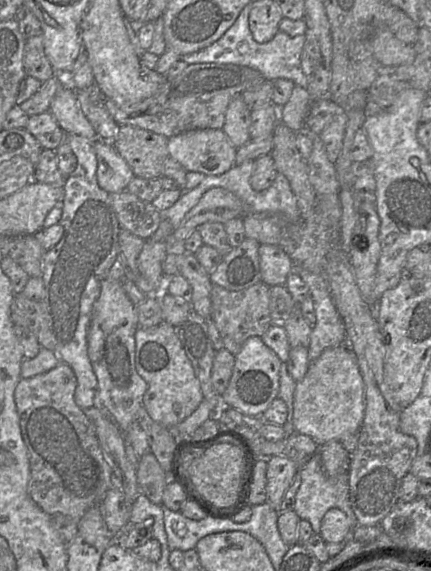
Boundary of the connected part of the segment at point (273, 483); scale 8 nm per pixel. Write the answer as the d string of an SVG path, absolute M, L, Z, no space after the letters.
M279 455L265 459L267 462L266 503L278 511L282 499L298 471L298 466L292 459Z

